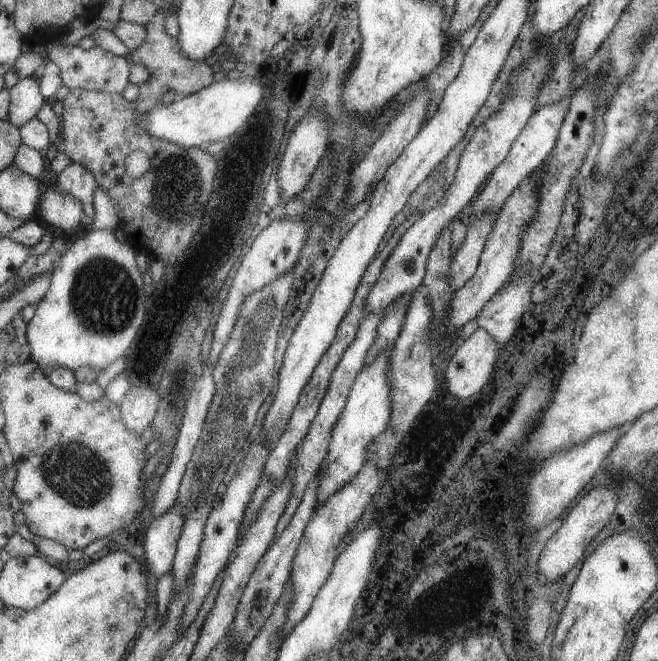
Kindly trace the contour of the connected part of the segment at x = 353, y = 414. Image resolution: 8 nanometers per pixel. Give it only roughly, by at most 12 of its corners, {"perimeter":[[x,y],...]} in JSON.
{"perimeter":[[392,348],[354,381],[332,430],[319,504],[360,472],[392,414]]}

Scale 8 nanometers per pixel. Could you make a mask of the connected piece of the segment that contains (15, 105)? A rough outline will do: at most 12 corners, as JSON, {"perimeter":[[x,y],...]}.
{"perimeter":[[33,75],[9,92],[7,121],[21,127],[46,102]]}

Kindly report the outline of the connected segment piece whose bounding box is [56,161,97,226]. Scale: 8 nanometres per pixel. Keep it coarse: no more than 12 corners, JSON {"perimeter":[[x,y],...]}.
{"perimeter":[[72,161],[57,176],[56,188],[82,202],[80,223],[95,219],[94,174]]}

